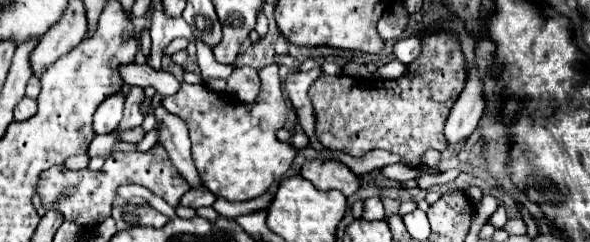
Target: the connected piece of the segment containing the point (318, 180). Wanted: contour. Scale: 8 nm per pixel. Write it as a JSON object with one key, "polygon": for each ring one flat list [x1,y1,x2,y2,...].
{"polygon":[[321,159,305,161,301,165,299,175,303,179,311,181,321,191,337,189,349,197,359,189,359,177,355,177,349,167,341,165,339,161,331,161,331,159,327,159,327,161,321,161]]}

